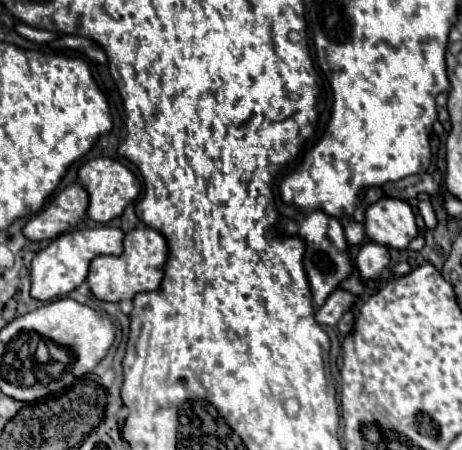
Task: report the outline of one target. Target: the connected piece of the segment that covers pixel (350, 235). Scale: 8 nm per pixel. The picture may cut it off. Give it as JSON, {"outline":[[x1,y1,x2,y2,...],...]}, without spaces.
{"outline":[[344,218,342,224,344,224,344,234,346,234,348,246,362,244,362,240,364,240,364,228,362,228,362,224,354,222,352,218]]}

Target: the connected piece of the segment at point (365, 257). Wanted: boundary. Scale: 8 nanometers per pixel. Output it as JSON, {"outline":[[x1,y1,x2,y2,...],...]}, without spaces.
{"outline":[[376,242,364,244,356,256,356,268,362,280,376,280,388,264,390,264,390,250]]}

